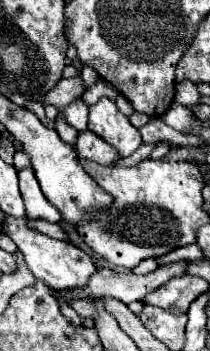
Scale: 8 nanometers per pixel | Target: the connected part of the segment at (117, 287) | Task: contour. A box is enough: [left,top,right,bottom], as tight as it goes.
[60,261,186,303]

